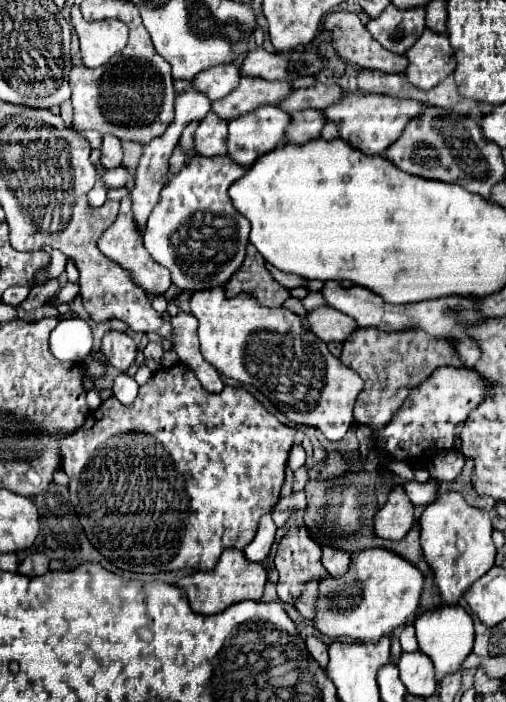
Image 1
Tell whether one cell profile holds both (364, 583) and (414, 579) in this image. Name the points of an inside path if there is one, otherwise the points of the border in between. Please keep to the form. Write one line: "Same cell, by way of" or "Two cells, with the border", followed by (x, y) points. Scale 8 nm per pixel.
Same cell, by way of (372, 587)

